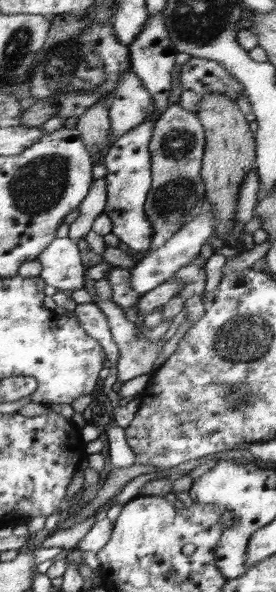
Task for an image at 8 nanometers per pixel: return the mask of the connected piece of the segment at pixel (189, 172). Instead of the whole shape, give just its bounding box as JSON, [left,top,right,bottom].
[141,102,206,257]

